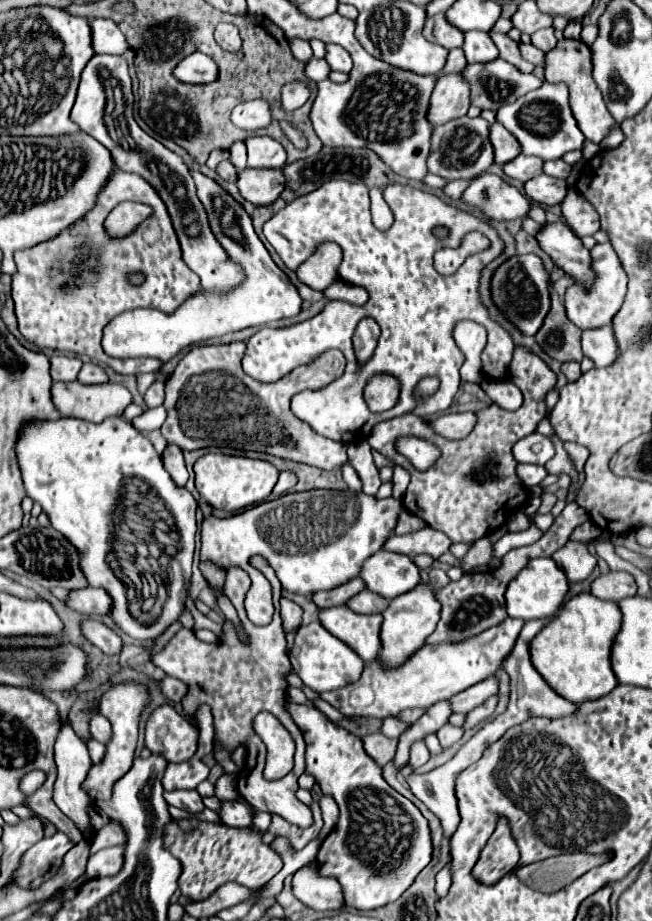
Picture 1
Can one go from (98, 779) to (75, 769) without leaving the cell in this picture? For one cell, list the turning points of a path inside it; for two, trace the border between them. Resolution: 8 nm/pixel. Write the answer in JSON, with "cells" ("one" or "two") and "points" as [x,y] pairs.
{"cells":"two","points":[[92,763],[92,769],[89,769],[88,777],[84,780],[84,784],[81,787],[90,797],[88,814],[94,832]]}

